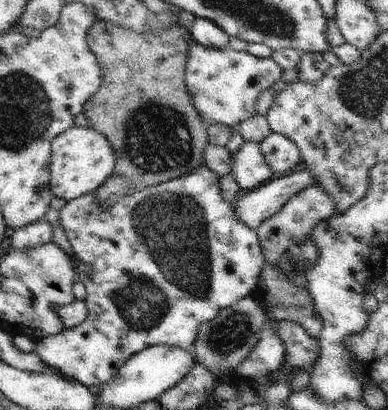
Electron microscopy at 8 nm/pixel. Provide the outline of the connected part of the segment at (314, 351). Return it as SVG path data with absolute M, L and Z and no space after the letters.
M283 319L277 321L275 330L285 346L285 362L281 364L281 368L277 372L271 374L271 378L267 382L268 387L274 382L281 381L289 372L293 377L299 370L305 370L311 374L313 366L317 364L317 358L319 358L319 338L311 338L303 326Z

